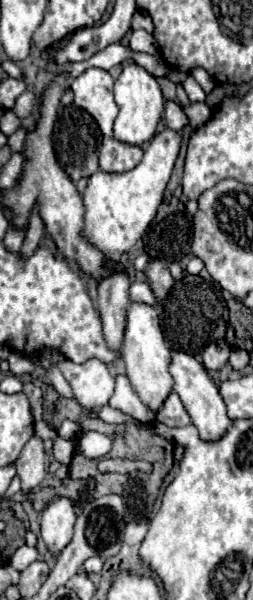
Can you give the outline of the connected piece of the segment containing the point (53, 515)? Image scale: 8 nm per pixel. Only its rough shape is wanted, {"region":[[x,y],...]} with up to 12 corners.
{"region":[[58,496],[40,522],[42,540],[54,554],[70,542],[74,506]]}

